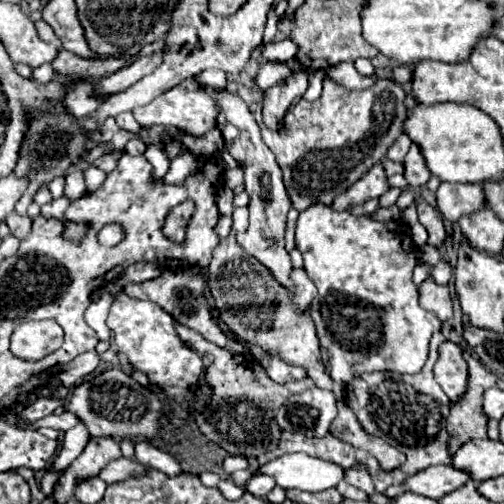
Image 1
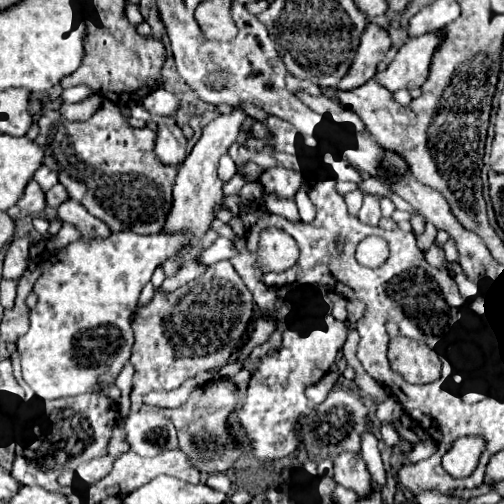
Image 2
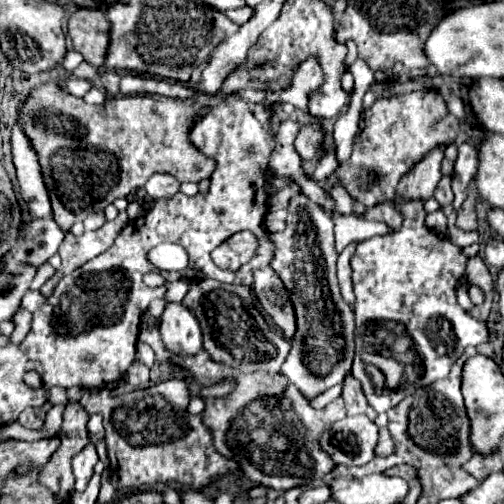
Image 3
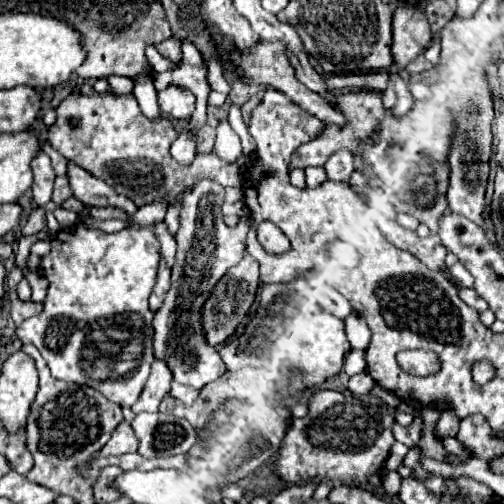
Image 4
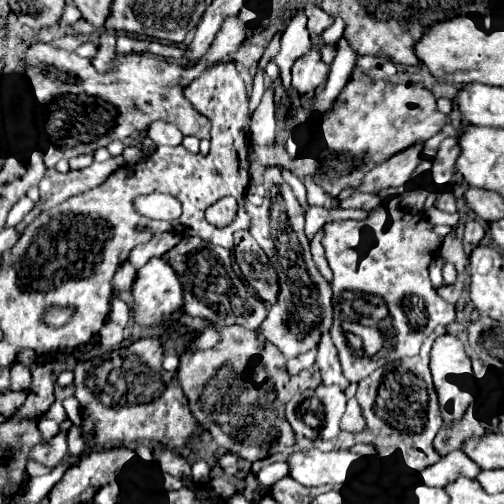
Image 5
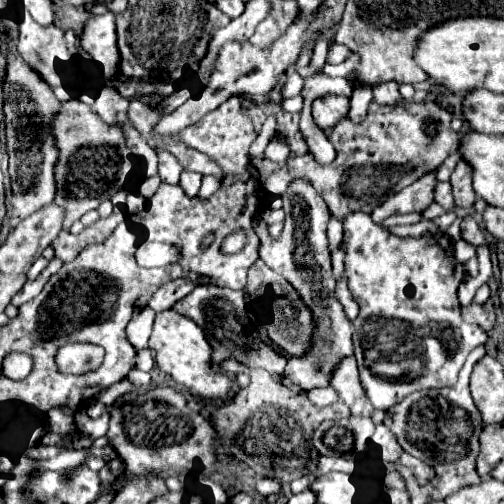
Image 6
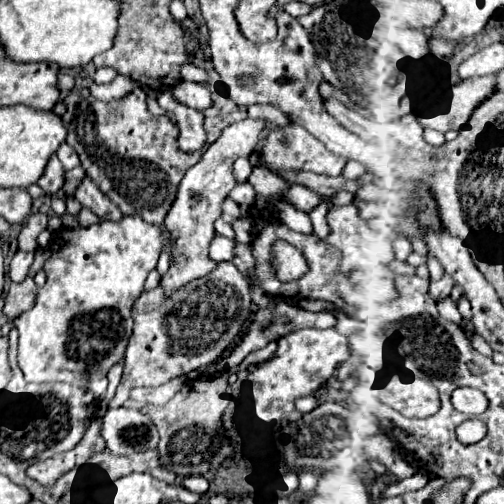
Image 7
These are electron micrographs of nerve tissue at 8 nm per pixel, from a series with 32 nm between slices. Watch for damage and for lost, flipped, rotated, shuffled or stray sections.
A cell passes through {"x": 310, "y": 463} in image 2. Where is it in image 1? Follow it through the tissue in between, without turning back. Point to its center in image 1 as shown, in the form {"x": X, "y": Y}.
{"x": 145, "y": 453}

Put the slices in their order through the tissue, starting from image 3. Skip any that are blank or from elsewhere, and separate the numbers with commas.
3, 5, 4, 6, 1, 7, 2

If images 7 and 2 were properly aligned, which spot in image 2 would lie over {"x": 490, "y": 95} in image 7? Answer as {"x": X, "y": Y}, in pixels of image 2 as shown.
{"x": 448, "y": 46}

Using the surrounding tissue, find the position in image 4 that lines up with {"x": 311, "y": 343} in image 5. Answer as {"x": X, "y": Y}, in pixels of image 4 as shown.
{"x": 174, "y": 376}

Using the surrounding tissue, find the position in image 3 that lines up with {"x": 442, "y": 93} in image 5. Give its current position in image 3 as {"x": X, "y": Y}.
{"x": 449, "y": 93}

